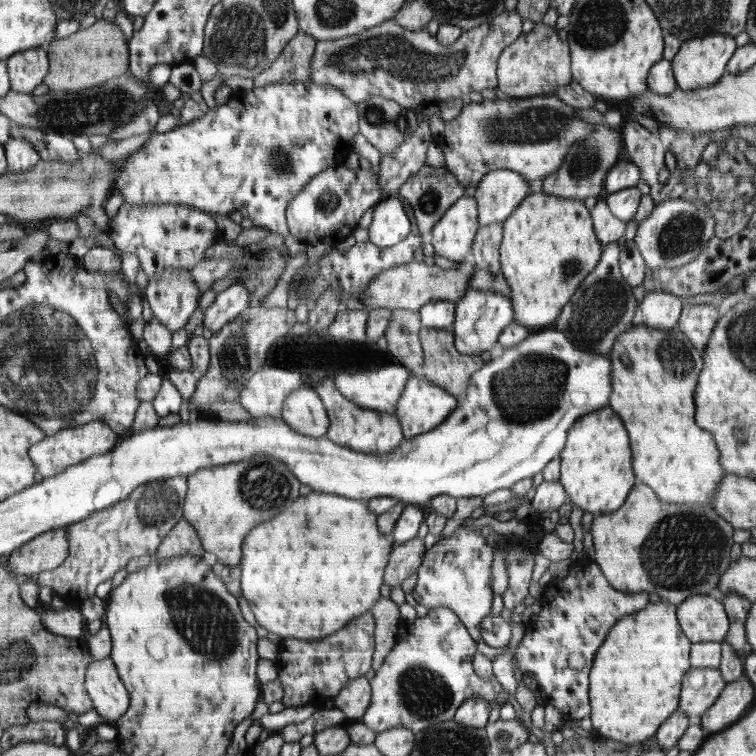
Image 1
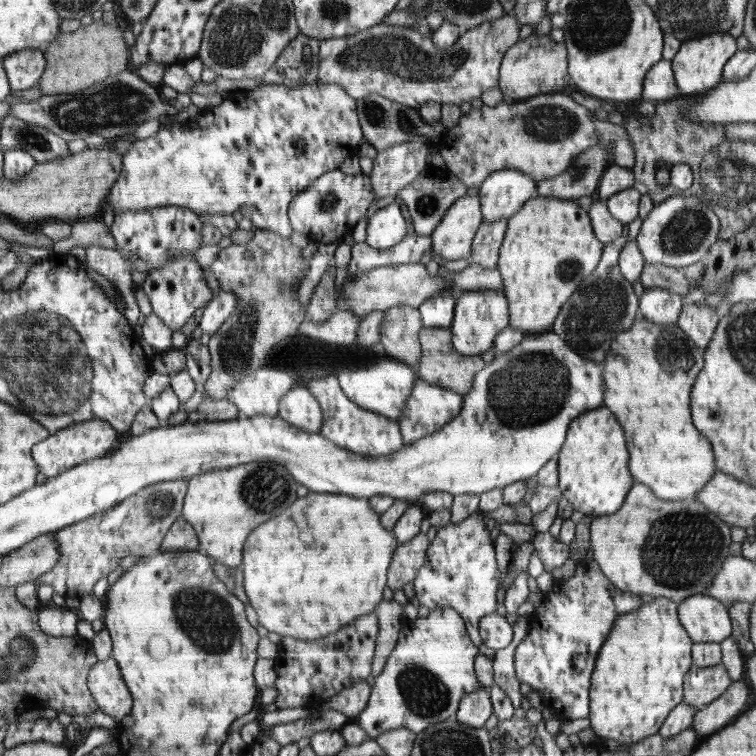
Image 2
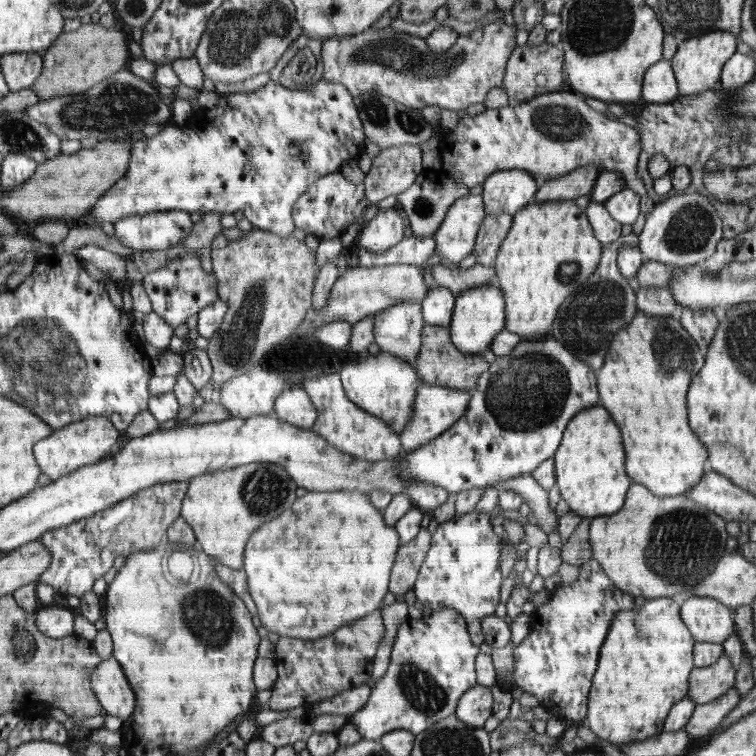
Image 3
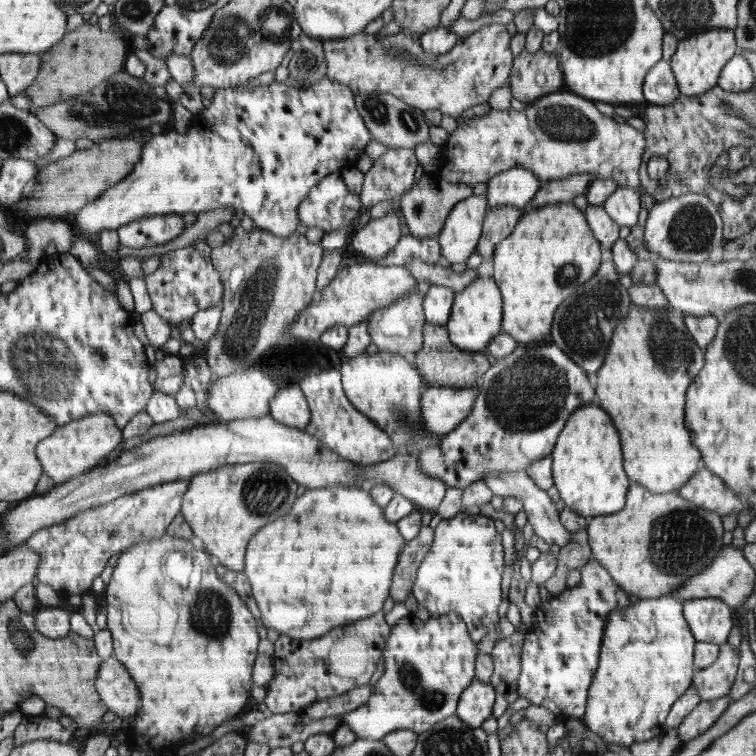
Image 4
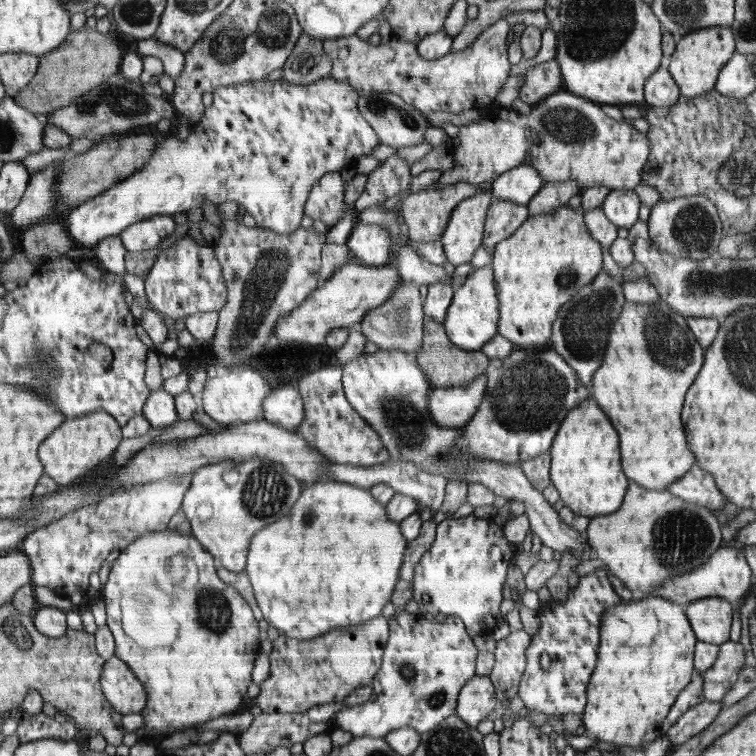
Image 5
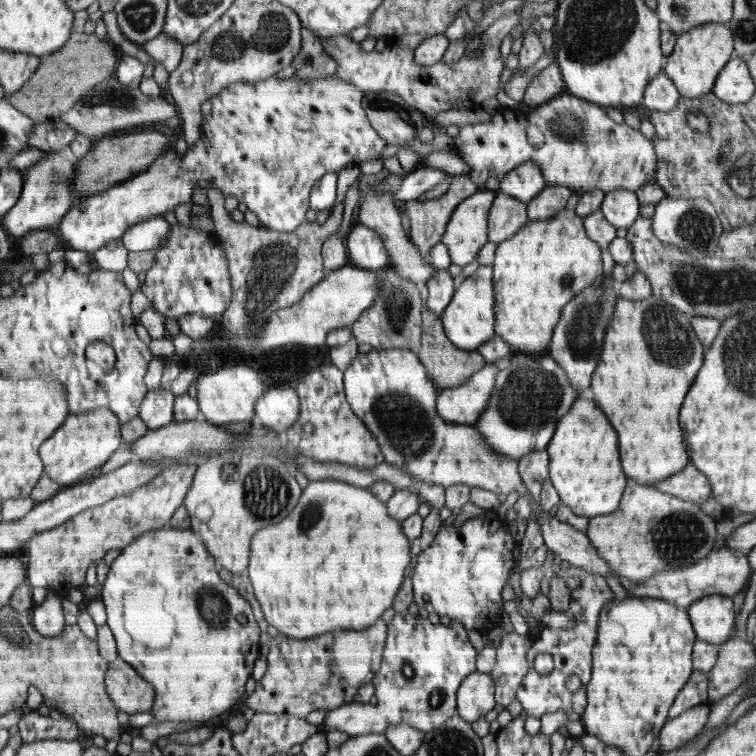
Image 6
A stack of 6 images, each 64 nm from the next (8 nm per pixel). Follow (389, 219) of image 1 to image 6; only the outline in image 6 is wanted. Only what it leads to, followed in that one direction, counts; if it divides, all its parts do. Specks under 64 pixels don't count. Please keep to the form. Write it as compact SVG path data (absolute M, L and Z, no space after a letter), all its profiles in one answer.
M358 223L344 241L350 264L361 269L384 268L388 264L388 248L378 231Z

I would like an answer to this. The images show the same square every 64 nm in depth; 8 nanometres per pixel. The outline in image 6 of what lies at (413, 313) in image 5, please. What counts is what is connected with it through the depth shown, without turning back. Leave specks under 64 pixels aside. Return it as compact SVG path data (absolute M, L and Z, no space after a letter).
M387 268L381 271L382 286L374 304L349 327L351 336L358 344L371 344L374 350L403 348L418 353L424 336L424 322L420 322L422 298L412 279L398 274L398 270Z

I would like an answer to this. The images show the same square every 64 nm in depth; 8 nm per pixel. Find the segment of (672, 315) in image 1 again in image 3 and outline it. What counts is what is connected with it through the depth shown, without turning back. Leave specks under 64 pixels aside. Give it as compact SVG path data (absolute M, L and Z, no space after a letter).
M641 287L635 295L637 310L652 318L670 318L678 308L678 301L667 287Z

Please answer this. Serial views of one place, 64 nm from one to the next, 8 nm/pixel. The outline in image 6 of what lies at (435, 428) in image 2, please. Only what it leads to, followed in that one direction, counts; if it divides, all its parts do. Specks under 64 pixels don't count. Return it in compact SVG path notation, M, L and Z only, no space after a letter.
M487 363L485 369L478 370L463 386L443 389L437 400L438 414L446 422L458 425L474 425L485 416L486 408L496 387L498 372L494 363Z

